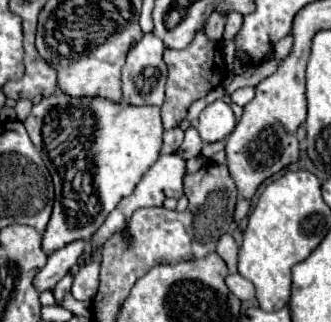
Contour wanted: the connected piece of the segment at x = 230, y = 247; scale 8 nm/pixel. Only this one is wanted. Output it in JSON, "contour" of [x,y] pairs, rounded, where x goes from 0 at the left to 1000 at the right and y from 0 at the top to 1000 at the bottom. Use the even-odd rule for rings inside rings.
{"contour":[[[680,724],[680,730],[662,742],[662,755],[656,755],[656,786],[662,786],[662,798],[686,817],[692,842],[698,842],[698,848],[716,848],[716,786],[722,786],[722,767],[716,767],[710,742],[704,742],[692,724]]]}

